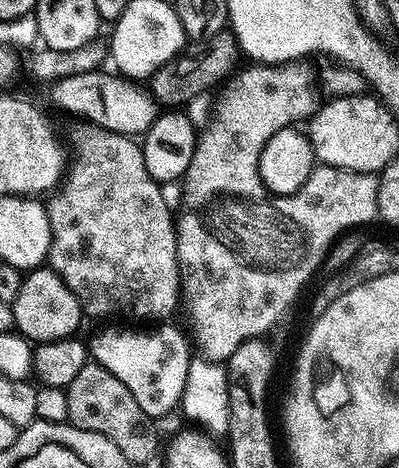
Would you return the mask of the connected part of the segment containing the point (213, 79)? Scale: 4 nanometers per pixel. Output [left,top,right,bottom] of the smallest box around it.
[150,30,238,110]

